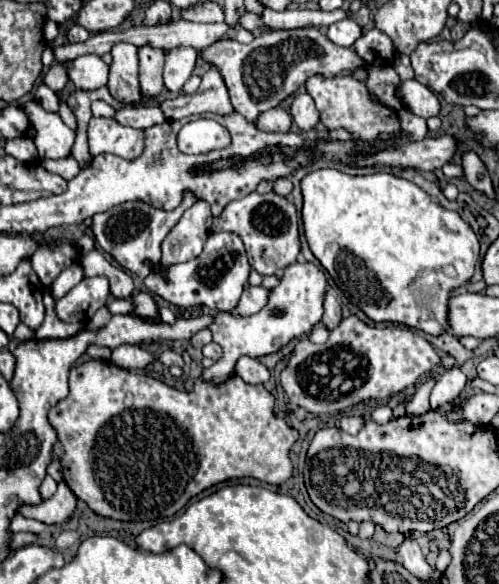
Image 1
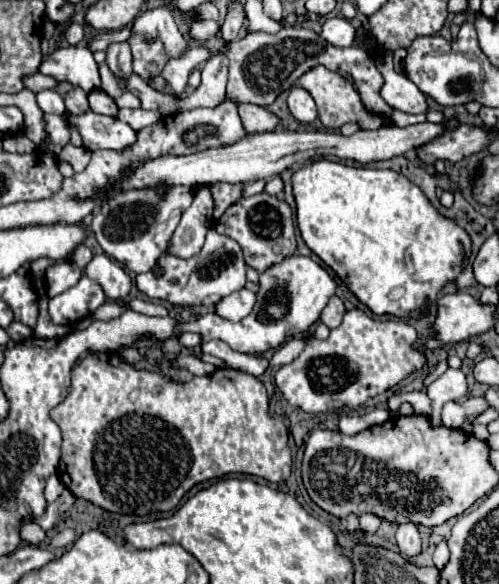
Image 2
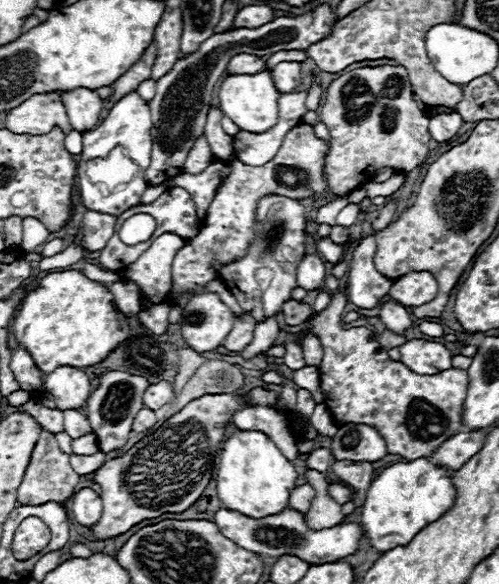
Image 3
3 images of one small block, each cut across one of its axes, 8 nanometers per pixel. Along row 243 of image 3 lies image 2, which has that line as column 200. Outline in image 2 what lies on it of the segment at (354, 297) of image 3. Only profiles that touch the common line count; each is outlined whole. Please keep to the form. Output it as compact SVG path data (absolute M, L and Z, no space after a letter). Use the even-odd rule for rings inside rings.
M184 356L184 358L182 358L182 364L184 364L184 368L188 368L194 376L212 374L212 372L216 370L216 366L206 364L206 362L202 362L200 358L196 358L196 356Z

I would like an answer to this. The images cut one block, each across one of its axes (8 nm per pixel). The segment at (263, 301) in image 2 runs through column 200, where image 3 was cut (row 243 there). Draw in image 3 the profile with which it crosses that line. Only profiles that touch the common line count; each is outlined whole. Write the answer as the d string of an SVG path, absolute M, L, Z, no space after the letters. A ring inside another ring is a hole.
M320 238L316 244L316 250L322 254L324 260L328 260L330 264L336 264L342 258L342 246L334 244L330 238Z

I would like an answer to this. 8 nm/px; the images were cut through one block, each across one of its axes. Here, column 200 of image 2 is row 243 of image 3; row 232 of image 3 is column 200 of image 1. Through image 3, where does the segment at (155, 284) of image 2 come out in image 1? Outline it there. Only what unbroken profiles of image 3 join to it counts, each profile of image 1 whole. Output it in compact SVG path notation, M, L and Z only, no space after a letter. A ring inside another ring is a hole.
M218 232L210 234L208 242L204 246L204 252L188 262L172 264L166 270L152 272L144 278L144 286L150 294L156 294L164 298L166 302L182 308L192 306L208 306L216 312L230 312L232 306L236 306L244 284L248 282L250 264L246 258L244 244L240 242L240 236Z

